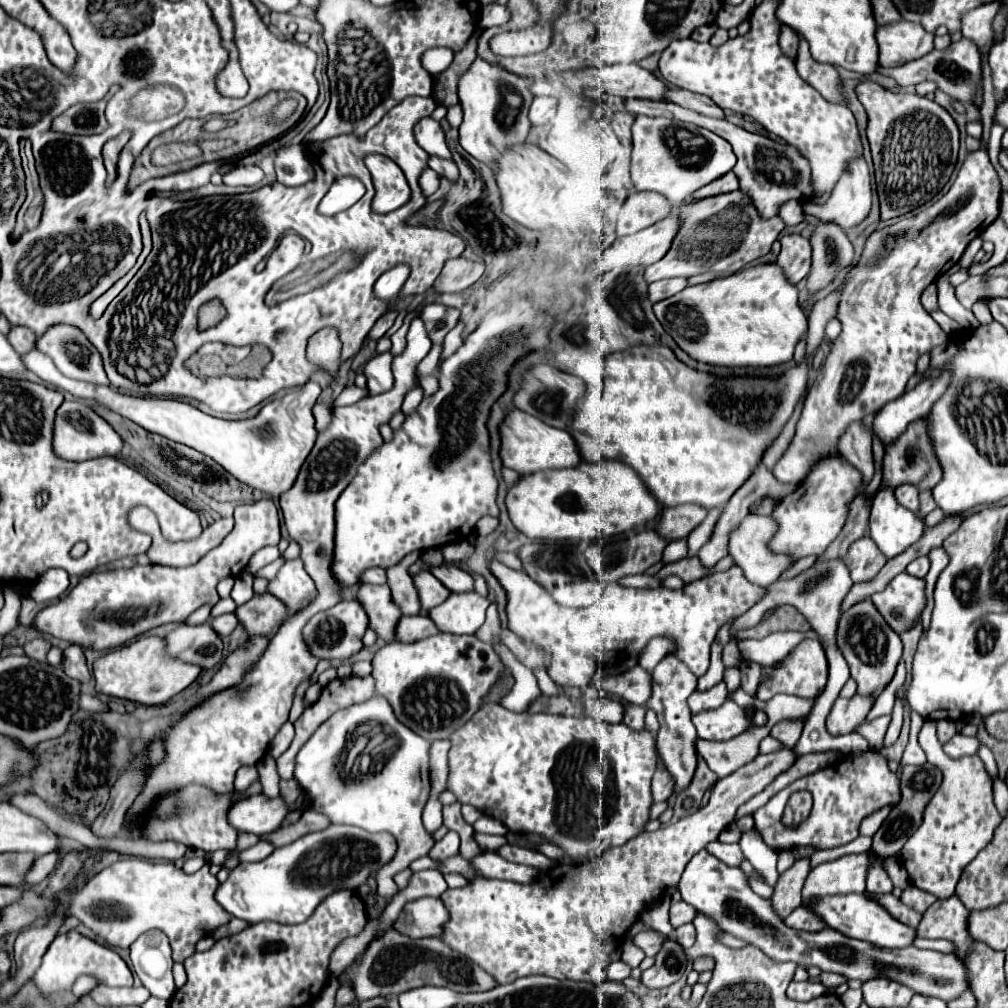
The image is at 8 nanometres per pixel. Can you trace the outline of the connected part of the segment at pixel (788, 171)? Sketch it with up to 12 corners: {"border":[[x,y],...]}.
{"border":[[624,100],[722,136],[738,156],[740,190],[764,218],[812,196],[796,148],[662,100]]}

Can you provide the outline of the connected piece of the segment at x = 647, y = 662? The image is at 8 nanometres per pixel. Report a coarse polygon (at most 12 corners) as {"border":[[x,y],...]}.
{"border":[[654,638],[640,658],[640,666],[652,672],[654,666],[674,650],[664,638]]}

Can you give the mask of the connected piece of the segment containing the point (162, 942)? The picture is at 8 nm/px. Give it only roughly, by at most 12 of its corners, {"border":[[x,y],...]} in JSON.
{"border":[[160,930],[130,946],[134,972],[152,996],[176,992],[172,950]]}

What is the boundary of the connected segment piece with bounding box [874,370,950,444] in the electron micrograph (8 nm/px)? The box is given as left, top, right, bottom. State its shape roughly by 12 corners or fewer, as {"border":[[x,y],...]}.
{"border":[[950,370],[886,404],[874,432],[892,444],[946,392]]}

